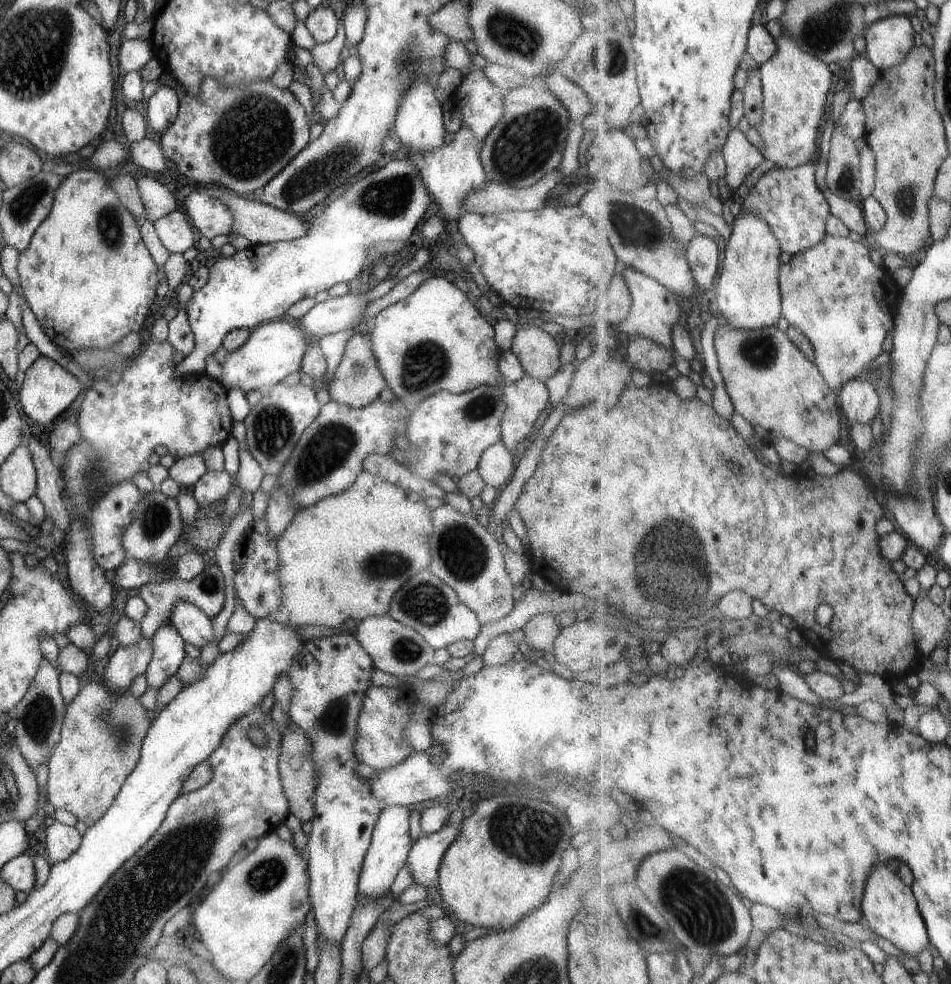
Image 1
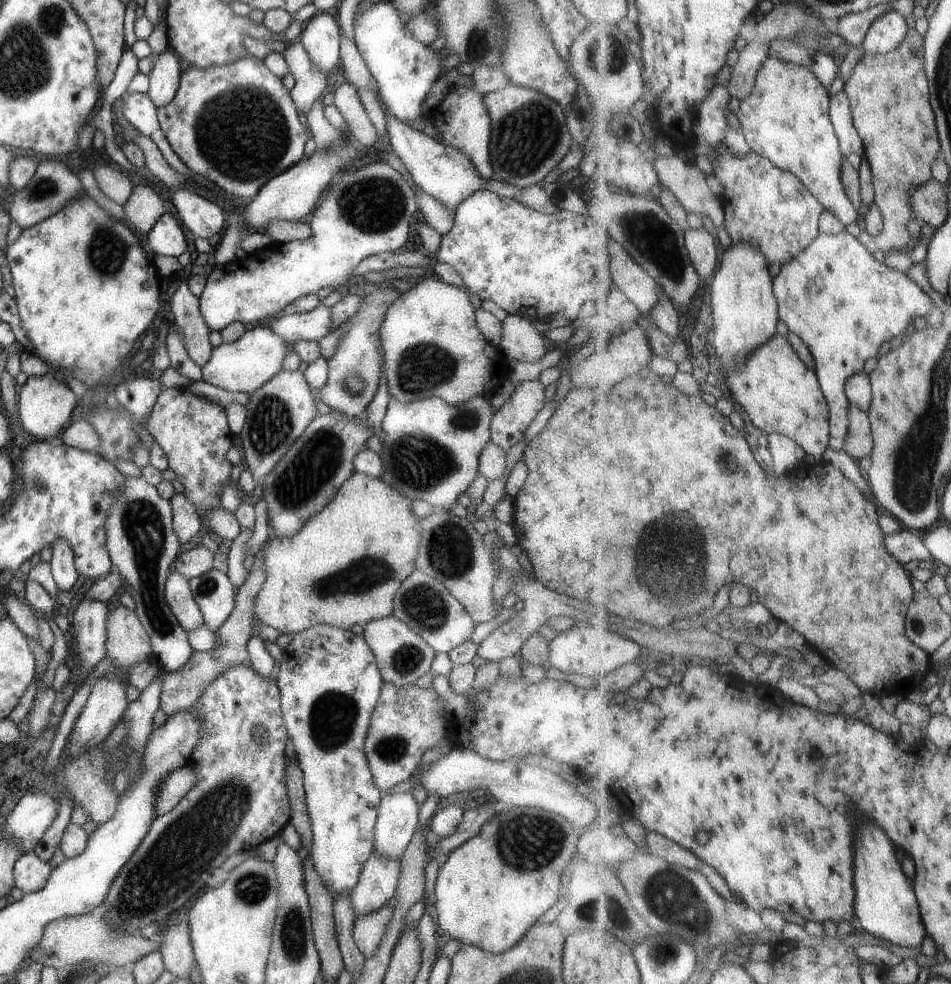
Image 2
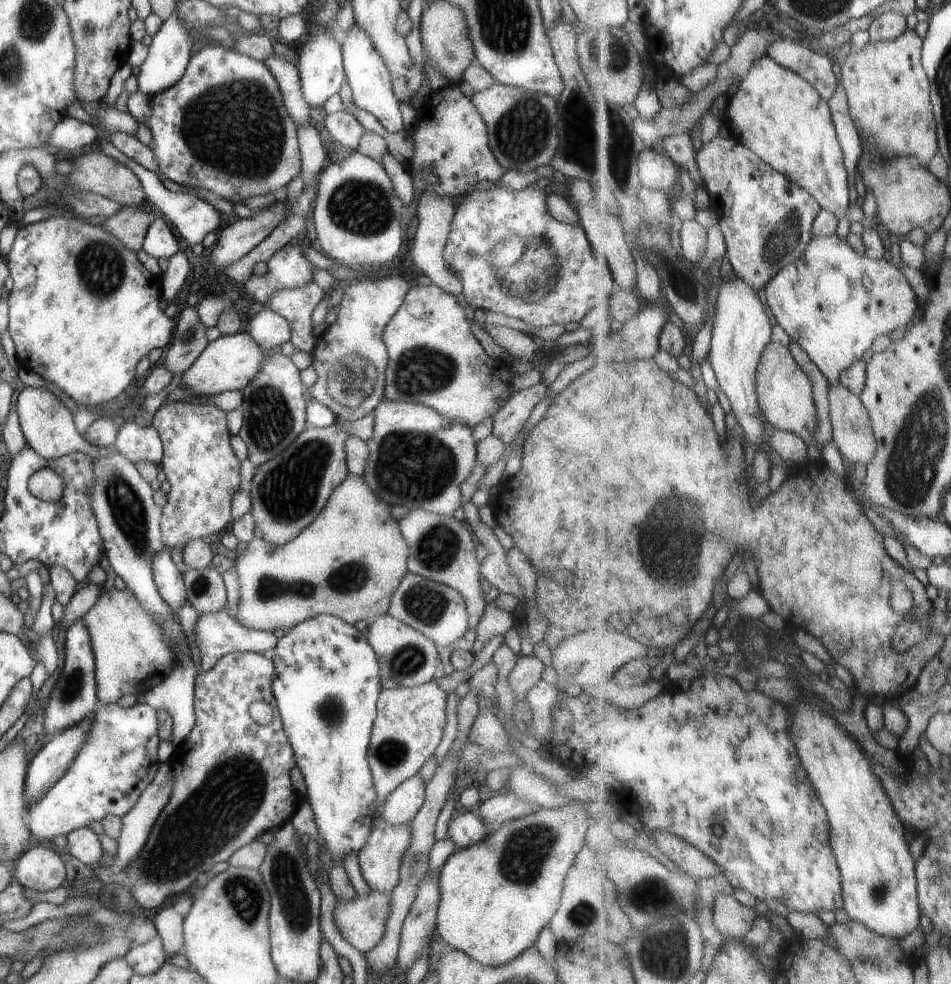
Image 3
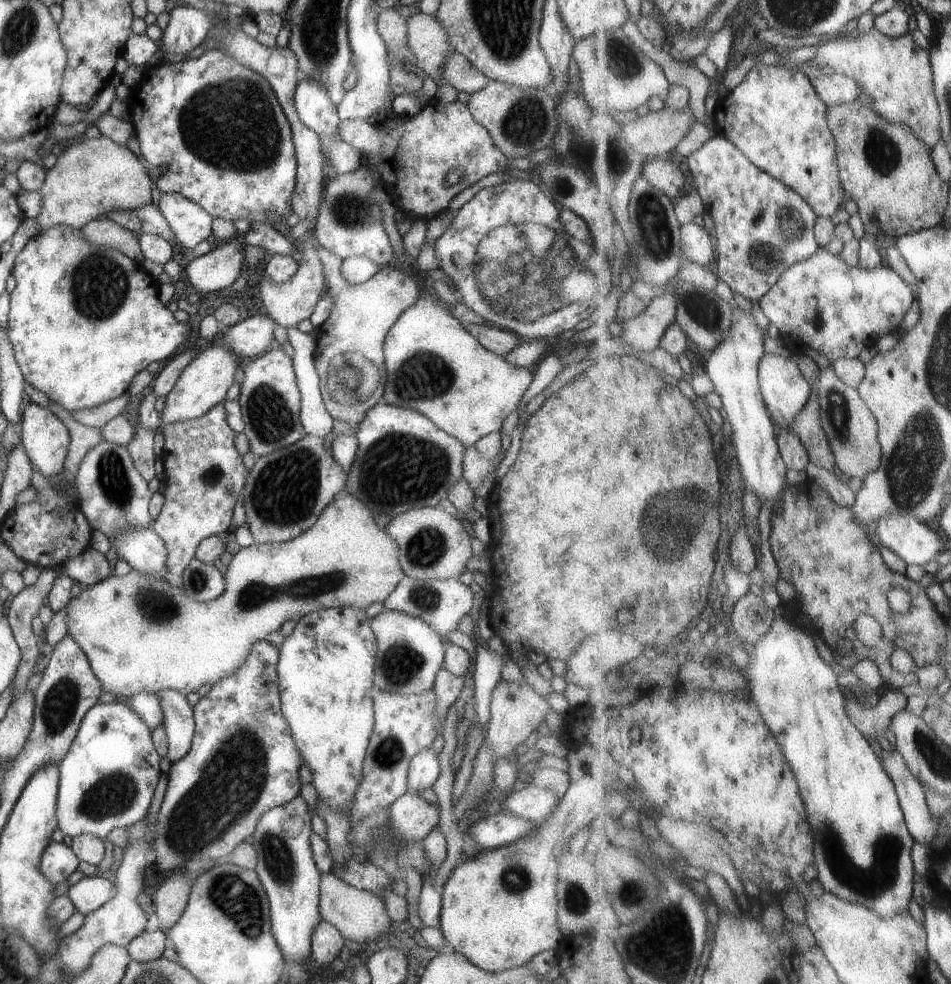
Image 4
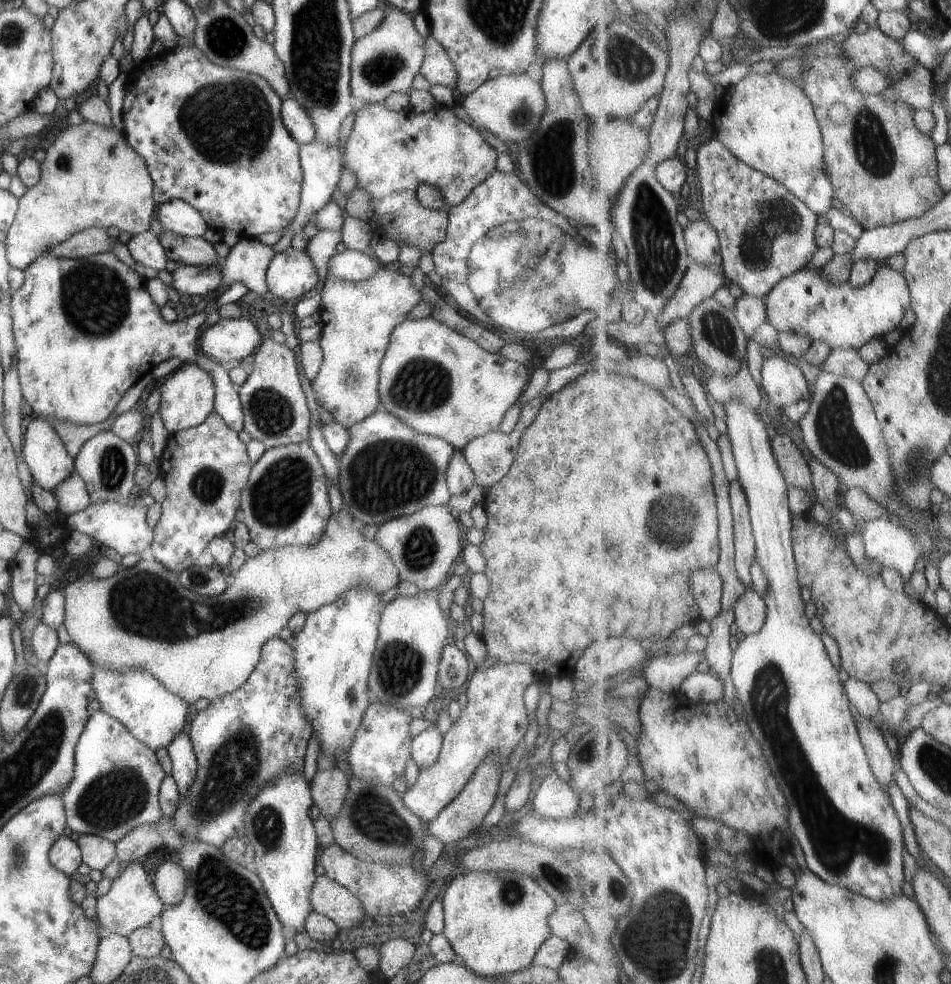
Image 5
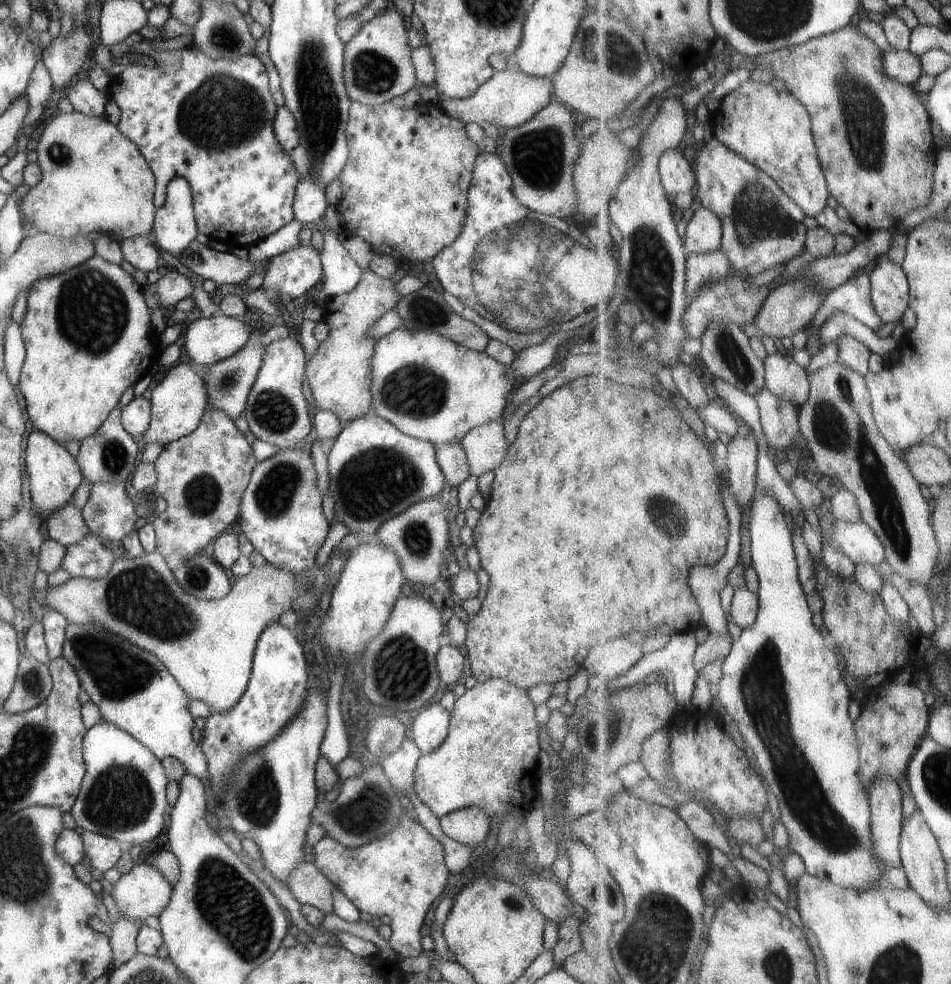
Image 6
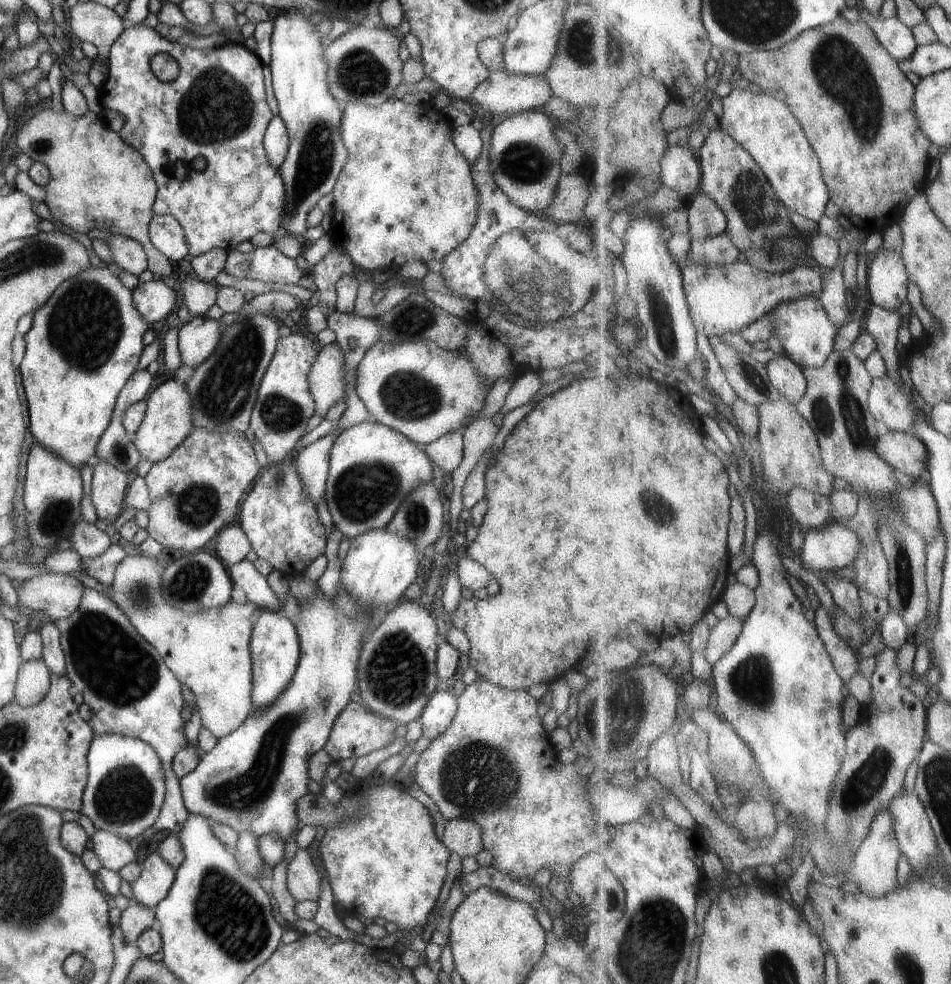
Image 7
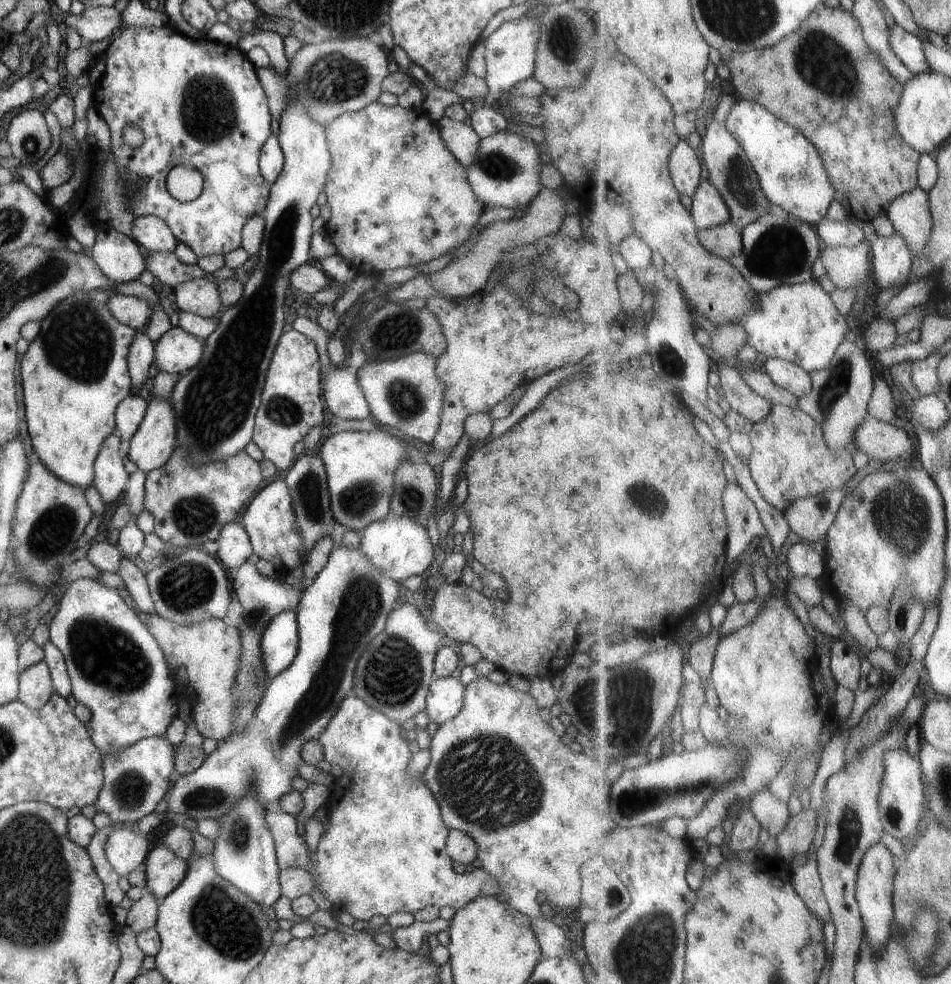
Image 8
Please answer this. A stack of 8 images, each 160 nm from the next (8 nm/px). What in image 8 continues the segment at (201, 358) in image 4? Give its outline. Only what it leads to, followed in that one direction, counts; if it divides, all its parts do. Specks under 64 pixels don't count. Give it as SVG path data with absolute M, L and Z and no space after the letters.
M154 398L129 440L127 458L143 473L160 468L176 447L175 414L167 398Z

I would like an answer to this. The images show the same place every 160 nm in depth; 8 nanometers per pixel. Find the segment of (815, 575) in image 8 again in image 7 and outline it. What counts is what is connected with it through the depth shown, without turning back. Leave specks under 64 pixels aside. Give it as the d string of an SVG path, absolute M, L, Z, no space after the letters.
M836 522L830 531L824 529L804 532L800 560L812 573L827 573L850 567L859 556L859 548L859 536Z

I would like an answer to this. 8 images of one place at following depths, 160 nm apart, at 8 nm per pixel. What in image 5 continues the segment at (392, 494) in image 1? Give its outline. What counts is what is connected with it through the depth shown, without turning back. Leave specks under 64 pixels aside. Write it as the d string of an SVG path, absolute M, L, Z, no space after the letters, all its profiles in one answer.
M341 506L339 511L334 514L331 513L328 516L319 540L315 544L299 546L285 545L274 549L259 550L255 556L246 557L238 569L228 571L228 587L214 597L197 596L194 592L187 590L178 581L178 574L171 572L163 564L155 560L139 559L133 566L127 569L119 566L111 576L104 579L93 579L78 575L75 580L67 582L67 586L63 588L64 617L61 624L70 636L70 642L76 647L79 647L81 652L93 665L106 668L108 671L115 671L116 673L121 673L123 669L127 668L148 672L149 675L153 676L155 680L158 680L163 685L163 688L167 692L184 700L188 705L193 704L198 698L206 698L210 701L215 697L220 697L227 693L230 694L230 692L237 690L239 685L243 684L243 681L249 676L256 661L259 660L261 645L270 638L275 637L279 630L286 626L289 617L293 616L296 612L312 613L320 606L336 601L343 592L351 587L366 585L376 595L381 595L385 590L395 586L399 582L397 568L391 562L387 551L383 547L380 547L374 538L367 540L364 536L361 536L360 530L353 528L351 522L353 522L351 515L347 512L345 506Z

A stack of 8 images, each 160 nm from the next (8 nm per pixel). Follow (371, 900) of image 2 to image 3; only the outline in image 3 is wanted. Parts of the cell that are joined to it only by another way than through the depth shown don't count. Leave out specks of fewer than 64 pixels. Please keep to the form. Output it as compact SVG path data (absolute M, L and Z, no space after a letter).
M376 817L371 824L371 832L367 834L367 842L359 848L356 856L359 861L361 877L371 890L392 892L397 886L401 858L411 842L411 822L407 824L389 824L389 820Z

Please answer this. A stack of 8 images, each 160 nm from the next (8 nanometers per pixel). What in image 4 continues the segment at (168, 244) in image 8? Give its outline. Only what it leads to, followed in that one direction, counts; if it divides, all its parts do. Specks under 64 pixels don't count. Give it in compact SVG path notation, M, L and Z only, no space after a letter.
M161 193L157 208L167 221L174 240L183 248L193 248L211 234L211 217L192 200L177 193Z

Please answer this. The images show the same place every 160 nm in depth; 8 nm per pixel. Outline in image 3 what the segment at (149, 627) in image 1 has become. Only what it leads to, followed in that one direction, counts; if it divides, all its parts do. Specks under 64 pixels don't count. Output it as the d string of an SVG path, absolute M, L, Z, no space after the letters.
M187 568L182 574L186 600L197 614L217 612L226 606L226 592L222 575L215 570Z

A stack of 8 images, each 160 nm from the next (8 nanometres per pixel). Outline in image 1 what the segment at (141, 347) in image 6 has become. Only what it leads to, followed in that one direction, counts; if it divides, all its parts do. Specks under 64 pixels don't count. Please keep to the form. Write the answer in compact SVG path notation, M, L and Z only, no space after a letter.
M79 169L69 173L57 185L57 188L55 188L53 202L45 220L35 229L27 248L18 254L16 271L18 272L21 292L25 298L24 300L31 309L31 312L36 316L47 338L49 338L56 347L63 349L66 353L86 348L108 350L113 343L119 341L128 332L139 332L147 308L151 302L153 302L155 288L157 288L156 264L151 260L149 251L145 243L141 240L135 219L119 202L118 196L108 182L109 180L107 180L103 174L95 170Z

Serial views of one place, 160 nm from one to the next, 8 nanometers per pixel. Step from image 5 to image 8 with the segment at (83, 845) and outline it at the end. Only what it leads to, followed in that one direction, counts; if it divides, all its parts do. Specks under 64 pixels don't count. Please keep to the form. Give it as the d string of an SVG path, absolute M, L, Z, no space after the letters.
M124 826L112 830L103 846L105 858L119 877L131 873L144 863L147 856L148 842L136 828Z

